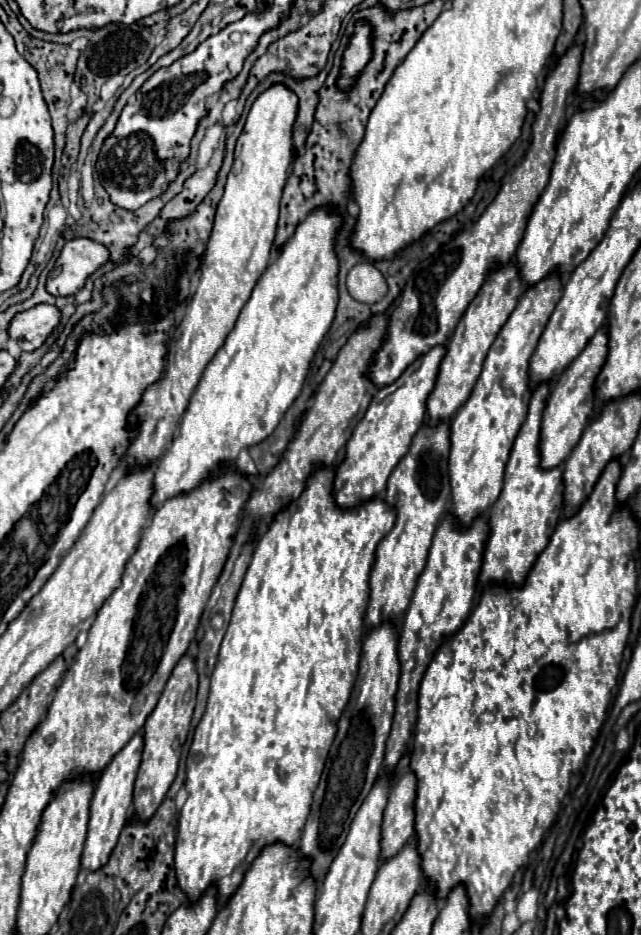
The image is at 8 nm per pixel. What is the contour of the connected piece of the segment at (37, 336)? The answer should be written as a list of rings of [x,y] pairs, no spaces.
[[[37,304],[11,320],[9,336],[23,350],[37,350],[61,322],[61,310],[51,304]]]

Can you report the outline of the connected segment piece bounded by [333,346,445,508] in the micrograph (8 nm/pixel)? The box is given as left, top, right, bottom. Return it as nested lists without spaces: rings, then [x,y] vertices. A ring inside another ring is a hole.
[[[437,346],[427,354],[419,356],[395,382],[387,388],[379,388],[363,416],[363,420],[355,426],[347,446],[343,460],[335,468],[333,480],[333,498],[341,508],[355,508],[361,502],[377,498],[385,486],[387,478],[393,472],[395,464],[407,454],[411,440],[425,418],[425,400],[435,386],[435,378],[439,372],[439,362],[445,356],[445,348]]]

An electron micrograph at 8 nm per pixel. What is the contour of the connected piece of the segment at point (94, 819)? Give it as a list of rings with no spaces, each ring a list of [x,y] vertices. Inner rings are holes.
[[[135,734],[125,748],[109,762],[109,766],[103,770],[103,774],[95,782],[95,792],[91,800],[91,810],[89,810],[89,828],[87,828],[87,840],[81,856],[81,868],[85,872],[95,872],[103,868],[119,840],[121,830],[127,824],[127,814],[131,808],[131,798],[133,798],[133,782],[137,776],[137,768],[141,764],[141,750],[143,750],[143,736]]]

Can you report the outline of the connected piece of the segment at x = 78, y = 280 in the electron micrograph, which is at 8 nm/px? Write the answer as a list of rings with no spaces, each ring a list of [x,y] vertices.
[[[73,238],[69,240],[59,260],[55,262],[55,270],[49,272],[47,292],[53,296],[69,296],[79,292],[87,278],[101,268],[109,260],[109,250],[89,238]]]

